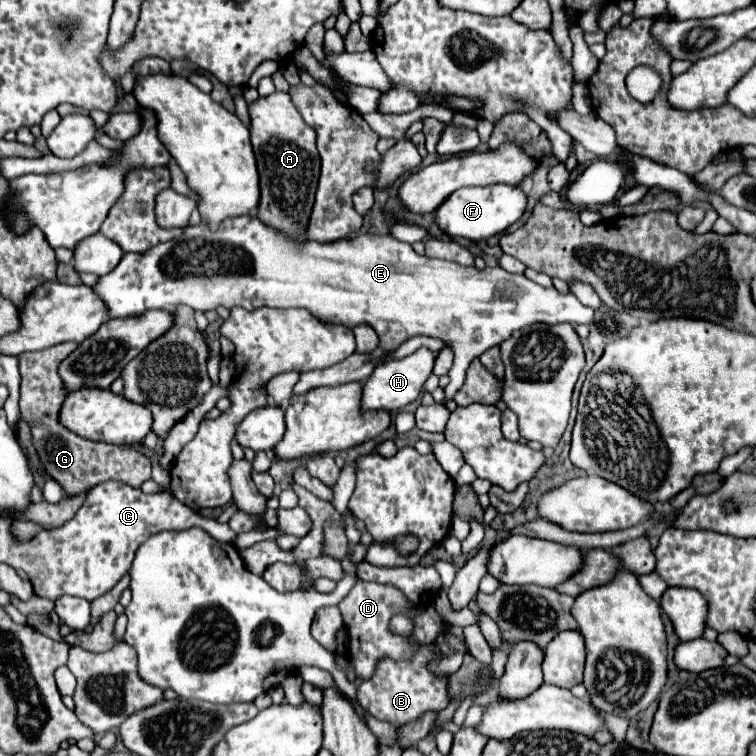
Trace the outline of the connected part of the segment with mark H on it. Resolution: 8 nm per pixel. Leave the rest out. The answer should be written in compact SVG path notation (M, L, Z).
M418 349L416 353L404 357L404 359L390 359L376 367L376 371L368 377L364 383L364 393L362 393L362 407L364 409L386 409L386 411L396 411L406 407L408 403L414 403L418 395L422 393L424 381L430 377L432 367L436 361L436 353L430 349Z

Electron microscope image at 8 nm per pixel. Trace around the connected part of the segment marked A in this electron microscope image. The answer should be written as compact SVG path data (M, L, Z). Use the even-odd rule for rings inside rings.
M272 93L256 99L250 107L250 137L260 175L258 217L284 233L304 241L304 227L312 211L314 193L320 175L320 157L316 149L316 131L308 127L294 107L288 93Z

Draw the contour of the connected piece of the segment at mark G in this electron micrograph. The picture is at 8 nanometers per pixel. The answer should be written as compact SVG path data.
M60 343L56 347L36 351L36 353L22 353L18 357L20 367L20 411L22 419L28 423L32 433L32 445L36 449L36 455L40 459L40 465L44 473L54 479L66 493L66 497L76 497L80 493L88 493L94 485L118 479L132 487L140 487L144 481L150 479L150 459L136 451L130 445L110 445L102 441L90 441L84 439L70 429L66 429L58 413L62 409L62 403L66 399L66 387L62 383L62 377L58 375L58 365L78 347L78 343Z

